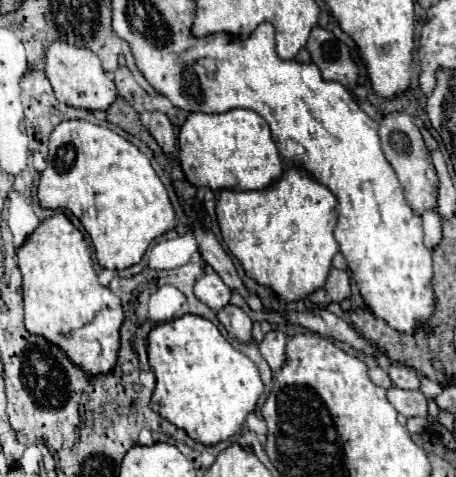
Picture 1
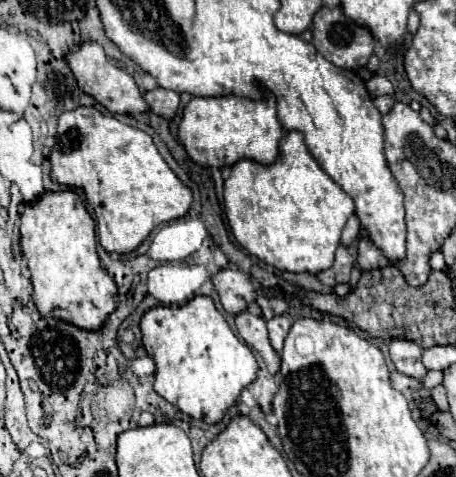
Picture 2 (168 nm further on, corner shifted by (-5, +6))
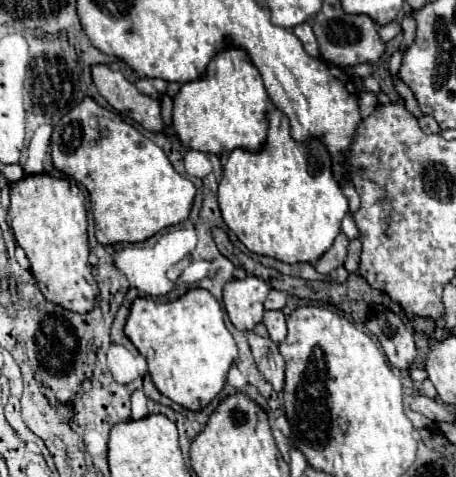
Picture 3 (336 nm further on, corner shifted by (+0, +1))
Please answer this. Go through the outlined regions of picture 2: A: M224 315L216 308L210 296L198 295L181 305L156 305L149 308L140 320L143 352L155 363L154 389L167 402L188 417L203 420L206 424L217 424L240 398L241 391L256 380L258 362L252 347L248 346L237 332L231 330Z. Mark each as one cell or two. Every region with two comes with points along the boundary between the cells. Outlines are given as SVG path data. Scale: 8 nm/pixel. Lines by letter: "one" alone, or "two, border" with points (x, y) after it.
A: one

